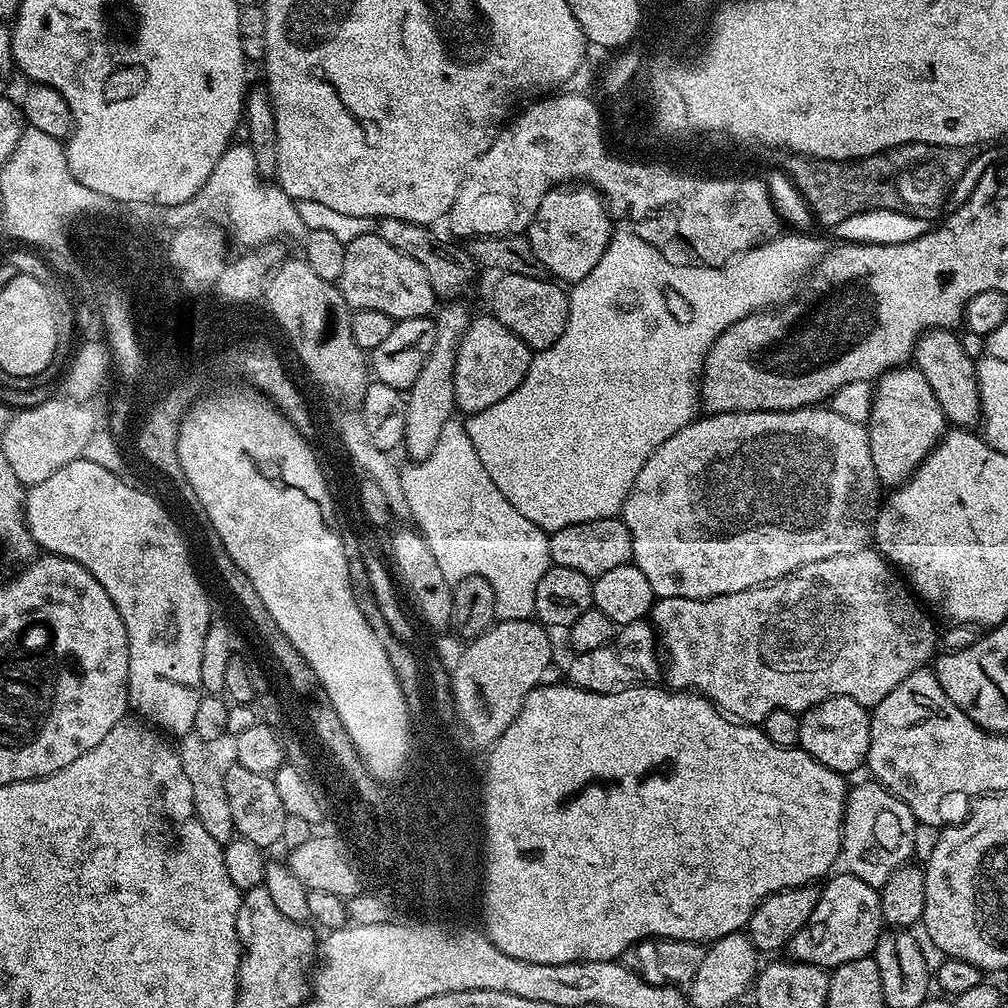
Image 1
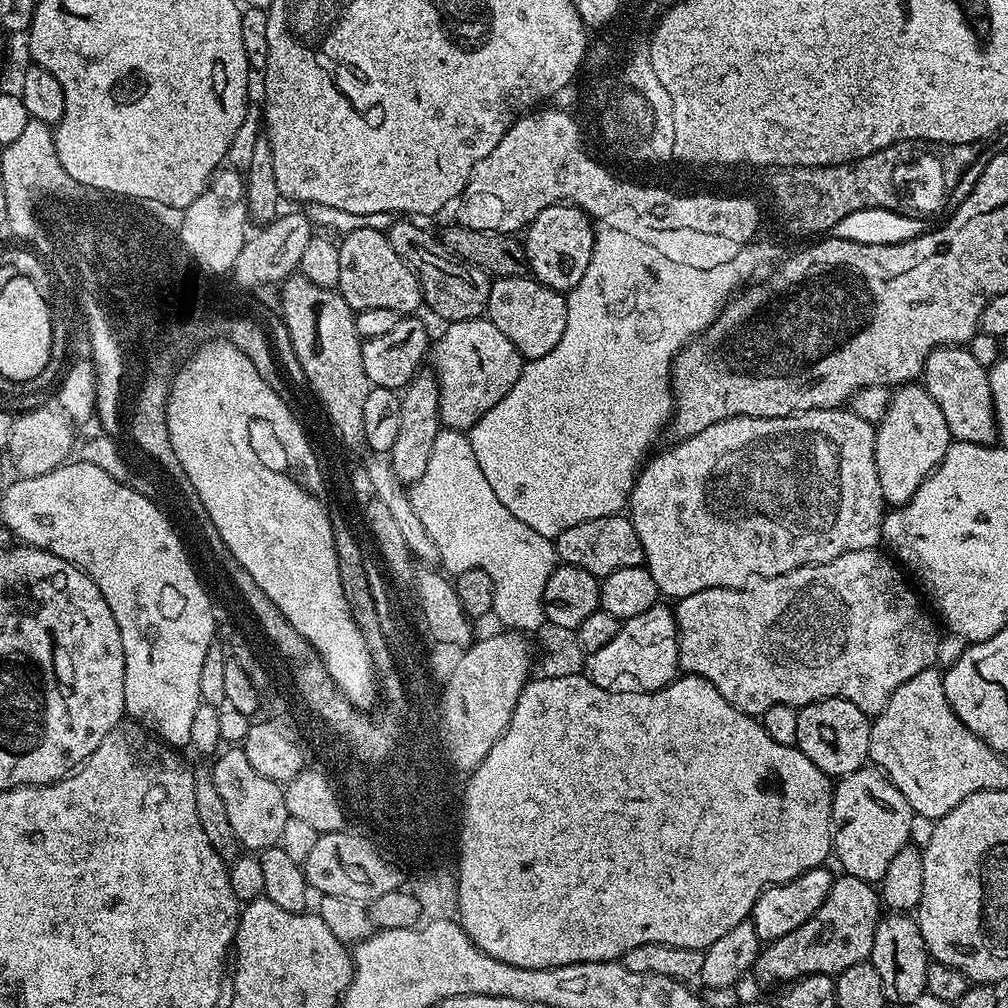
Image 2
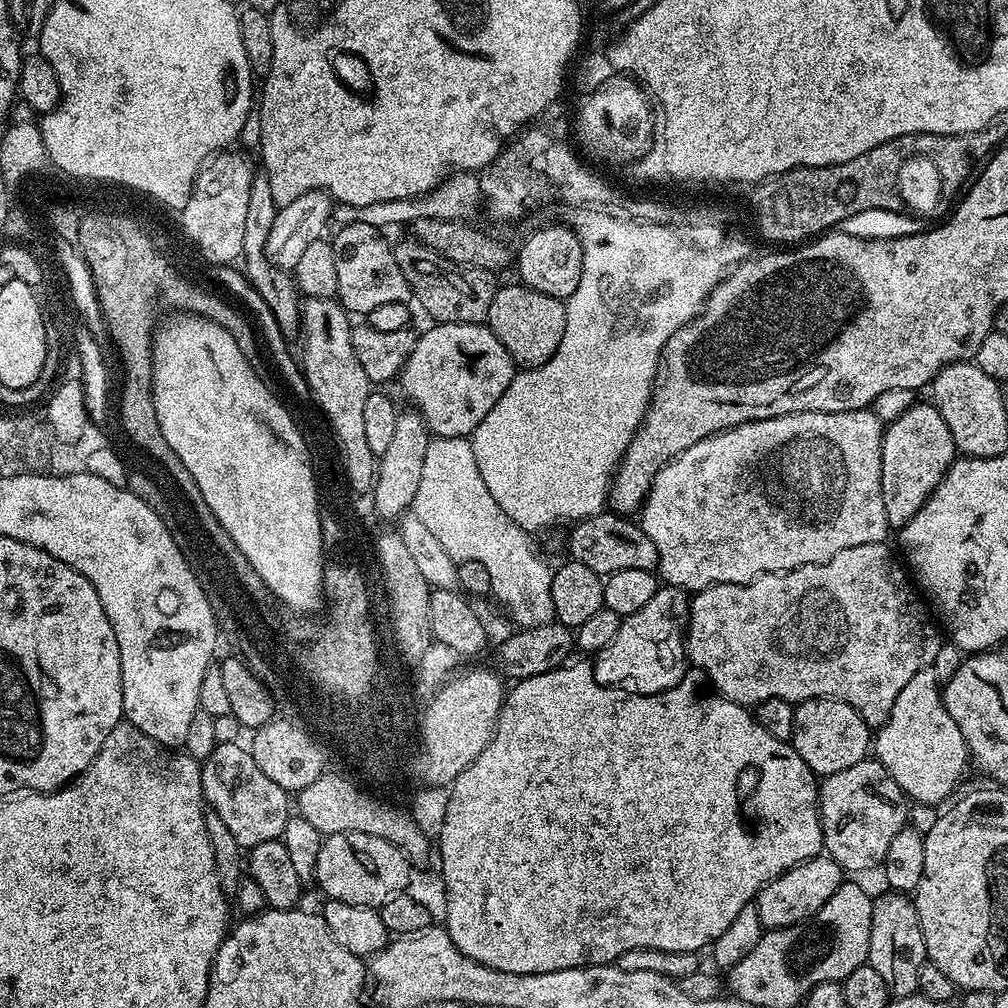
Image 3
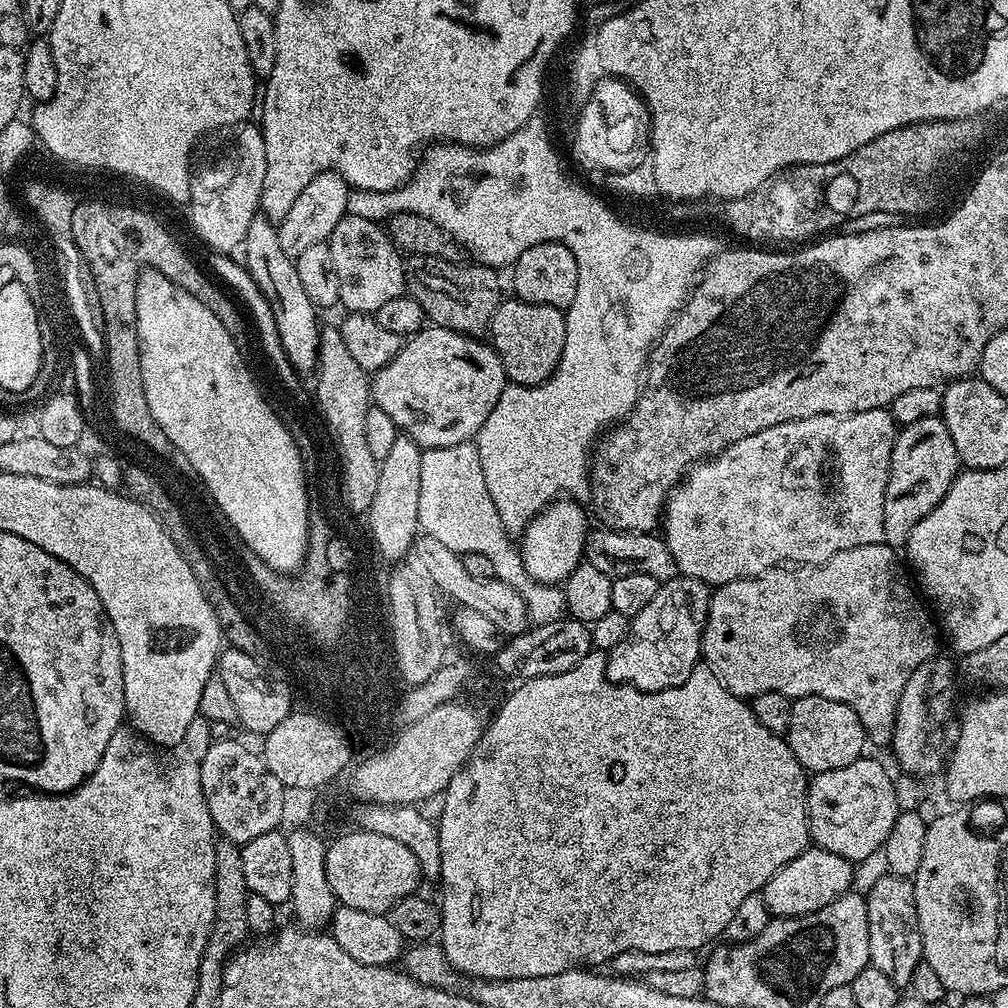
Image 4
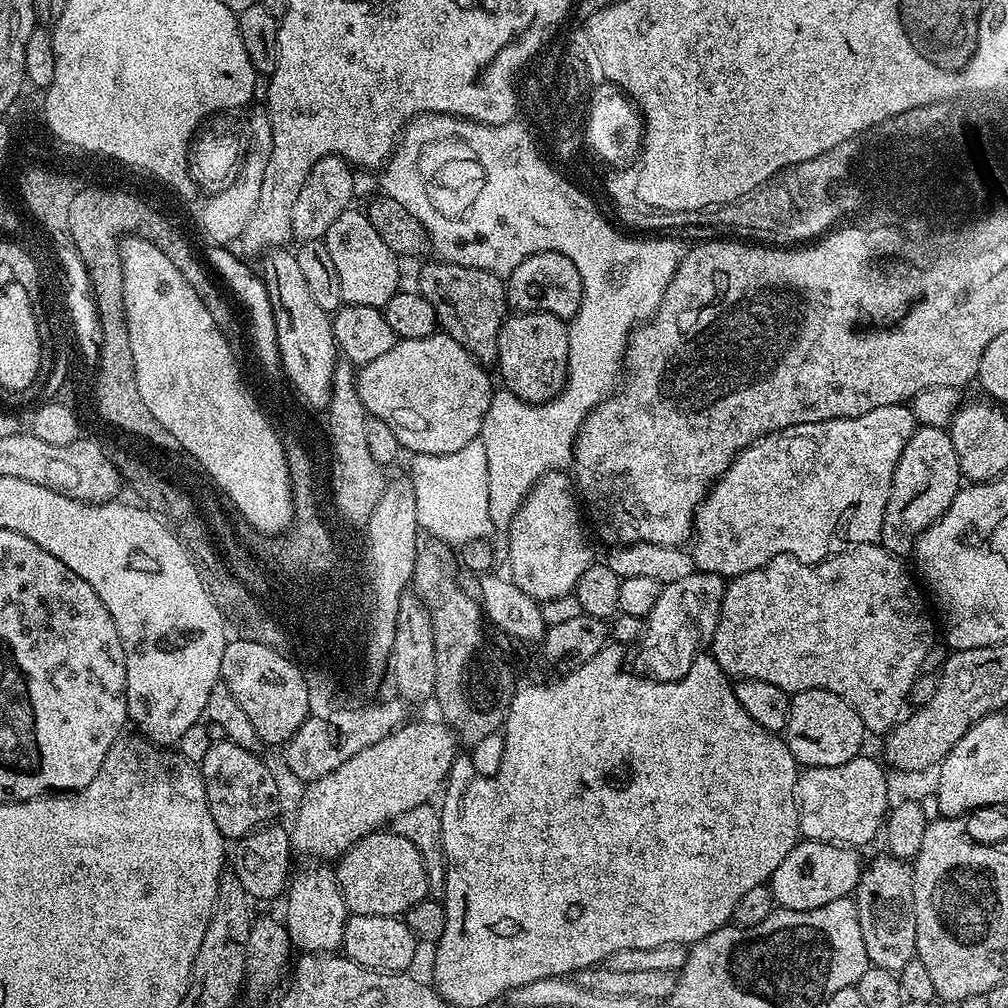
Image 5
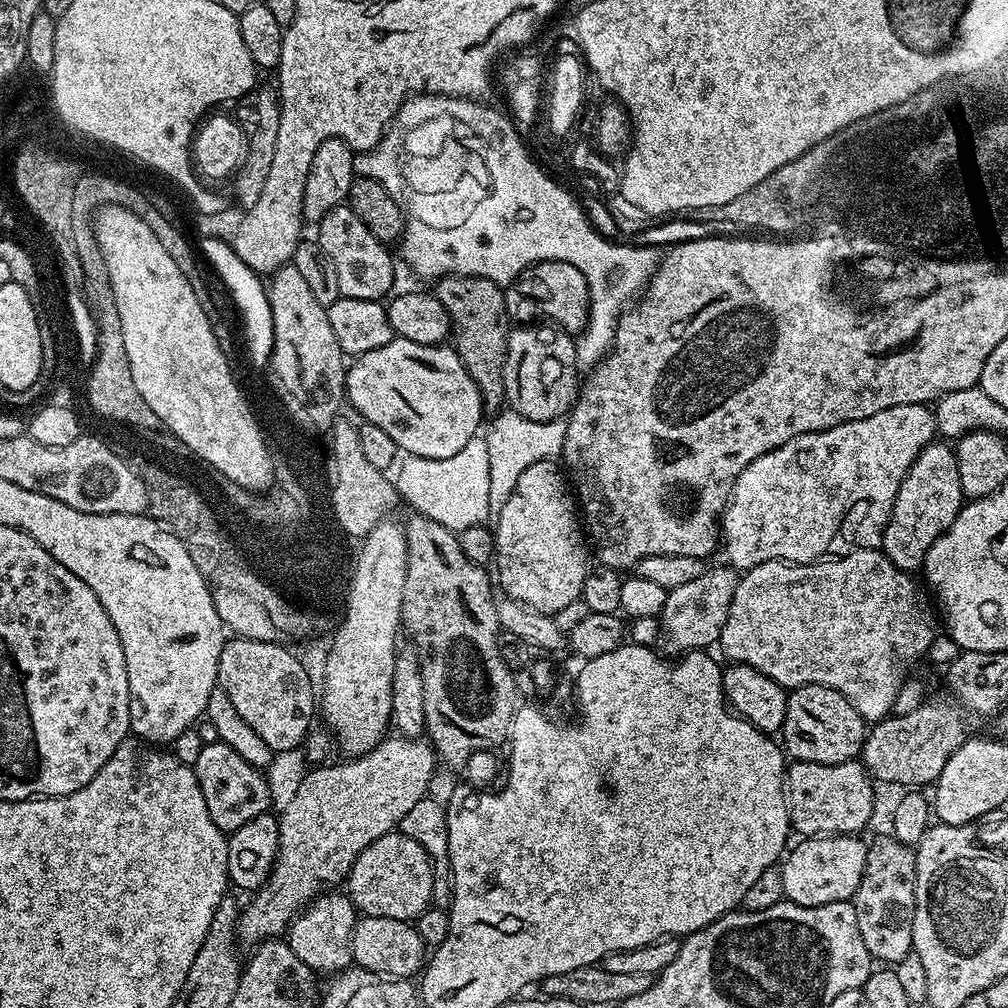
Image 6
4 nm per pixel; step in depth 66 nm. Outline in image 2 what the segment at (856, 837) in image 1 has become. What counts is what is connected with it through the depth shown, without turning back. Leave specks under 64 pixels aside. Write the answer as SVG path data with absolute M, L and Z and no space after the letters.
M865 766L839 777L832 789L832 851L834 860L854 878L869 882L884 879L890 861L898 850L909 847L912 835L910 822L914 813L902 798L898 786L888 781L885 772Z

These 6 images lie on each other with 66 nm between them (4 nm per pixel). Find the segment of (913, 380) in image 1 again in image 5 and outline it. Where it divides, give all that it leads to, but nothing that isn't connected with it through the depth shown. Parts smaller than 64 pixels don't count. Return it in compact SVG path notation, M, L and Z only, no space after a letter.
M917 427L898 458L879 543L897 558L904 558L907 552L909 555L916 547L916 540L943 515L961 487L958 454L954 454L954 442L947 431L942 428Z

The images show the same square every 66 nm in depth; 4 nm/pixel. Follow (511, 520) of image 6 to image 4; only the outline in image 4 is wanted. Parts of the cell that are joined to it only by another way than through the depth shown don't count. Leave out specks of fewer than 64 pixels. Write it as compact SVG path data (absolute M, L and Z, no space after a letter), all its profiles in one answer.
M571 498L554 500L524 527L518 540L520 560L524 564L524 571L536 583L559 585L584 560L584 543L588 540L590 525L589 513L586 508L584 513L583 507L583 503Z

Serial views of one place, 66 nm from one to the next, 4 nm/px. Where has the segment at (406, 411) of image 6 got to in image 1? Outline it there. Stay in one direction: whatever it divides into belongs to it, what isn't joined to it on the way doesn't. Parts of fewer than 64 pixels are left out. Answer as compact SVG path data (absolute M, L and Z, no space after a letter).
M477 315L460 340L454 362L454 394L457 409L461 413L464 411L465 414L471 414L486 410L486 406L494 406L494 402L502 402L502 398L506 398L506 394L510 394L522 382L522 378L526 378L526 370L530 370L533 355L533 349L528 348L526 342L518 338L518 334L506 330L506 326L502 326L502 322L498 322L495 316Z

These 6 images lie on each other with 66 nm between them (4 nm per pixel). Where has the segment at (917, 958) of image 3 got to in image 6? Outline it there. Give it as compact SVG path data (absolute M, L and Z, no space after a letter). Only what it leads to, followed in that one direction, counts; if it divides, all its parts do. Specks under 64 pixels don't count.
M885 834L868 844L866 866L854 903L858 929L873 961L894 966L902 958L913 955L914 906L916 905L916 853L909 845Z

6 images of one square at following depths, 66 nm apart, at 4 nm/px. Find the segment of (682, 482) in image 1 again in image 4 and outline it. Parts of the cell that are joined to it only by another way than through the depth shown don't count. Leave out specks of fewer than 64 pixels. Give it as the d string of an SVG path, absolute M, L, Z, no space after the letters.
M875 408L865 412L855 412L849 416L815 416L791 420L770 426L758 434L750 434L717 456L693 464L683 480L673 491L662 517L662 535L670 554L674 554L676 570L679 575L701 580L709 586L729 584L735 580L747 580L750 576L760 576L773 566L795 564L811 566L824 564L834 554L854 546L881 544L884 541L884 500L886 482L889 478L889 462L892 447L896 441L898 425L888 408Z

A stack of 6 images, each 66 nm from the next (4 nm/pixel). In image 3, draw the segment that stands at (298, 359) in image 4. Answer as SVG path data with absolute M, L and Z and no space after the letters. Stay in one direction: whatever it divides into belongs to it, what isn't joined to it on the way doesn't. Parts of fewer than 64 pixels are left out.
M257 171L256 176L250 182L250 203L246 210L246 234L242 234L242 272L248 277L254 290L265 299L270 306L282 334L287 338L299 337L302 332L300 313L302 311L302 293L296 287L296 281L283 268L277 268L268 257L266 242L270 238L270 226L274 226L274 218L278 211L278 205L270 194L270 178L267 172Z

